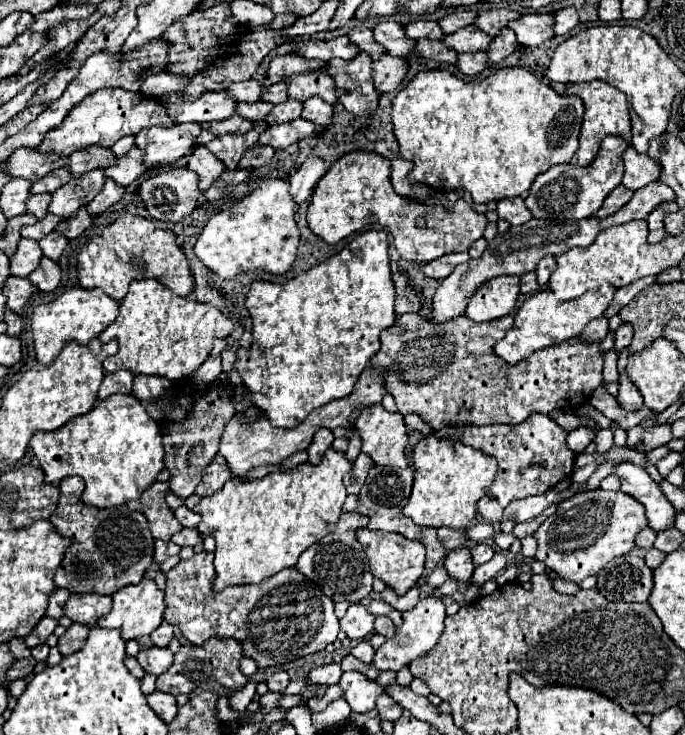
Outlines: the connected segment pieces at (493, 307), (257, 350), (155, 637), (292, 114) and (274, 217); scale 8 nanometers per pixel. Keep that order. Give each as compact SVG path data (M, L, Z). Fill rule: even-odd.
M500 275L484 283L466 305L466 317L472 321L492 321L512 313L512 307L520 293L518 275Z
M372 229L360 233L340 253L286 283L254 281L246 295L246 309L254 323L254 341L250 349L240 347L236 351L238 359L234 367L240 371L244 385L254 393L254 403L266 413L270 423L274 427L292 429L300 425L310 411L346 397L352 391L358 375L380 349L380 331L390 327L396 319L386 231Z
M162 623L158 629L152 631L152 643L158 647L166 647L170 643L170 639L174 637L174 627L172 623Z
M286 99L286 103L278 103L272 107L270 115L266 115L266 123L274 125L274 123L292 121L292 119L298 119L300 113L302 113L302 103L298 103L294 99Z
M266 179L228 211L212 215L194 245L198 259L222 279L248 269L264 269L276 275L286 273L296 259L300 243L300 231L294 221L296 203L288 189L290 183L286 179Z

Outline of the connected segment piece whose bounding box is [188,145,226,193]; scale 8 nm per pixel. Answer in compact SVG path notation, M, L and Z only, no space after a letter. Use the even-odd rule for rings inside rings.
M196 145L194 151L192 151L192 155L190 155L188 169L192 169L194 173L198 173L198 177L200 177L198 187L200 187L200 191L204 193L204 191L214 183L214 179L216 179L226 167L224 167L224 163L222 163L220 159L216 159L216 157L208 151L206 145Z

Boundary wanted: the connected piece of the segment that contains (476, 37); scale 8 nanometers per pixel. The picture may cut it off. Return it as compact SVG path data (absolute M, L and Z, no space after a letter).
M470 25L470 27L460 29L458 33L444 35L442 43L452 47L456 53L474 53L474 51L486 51L490 37Z

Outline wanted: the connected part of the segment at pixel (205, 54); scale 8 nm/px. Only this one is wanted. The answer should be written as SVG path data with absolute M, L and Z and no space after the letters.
M220 3L214 5L206 11L194 11L186 17L178 17L168 31L164 33L164 37L172 43L172 49L168 53L168 71L170 73L178 73L178 75L192 75L194 71L202 71L208 63L206 59L214 59L216 51L210 51L212 47L220 47L220 45L228 45L228 36L226 35L226 21L233 26L241 27L230 13L230 5L228 3Z

